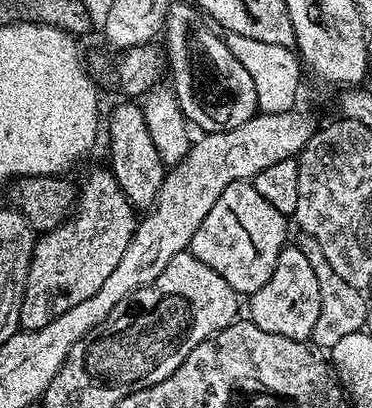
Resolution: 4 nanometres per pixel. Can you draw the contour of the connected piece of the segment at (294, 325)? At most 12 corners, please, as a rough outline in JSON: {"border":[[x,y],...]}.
{"border":[[300,246],[248,296],[248,318],[267,333],[312,340],[321,298]]}

